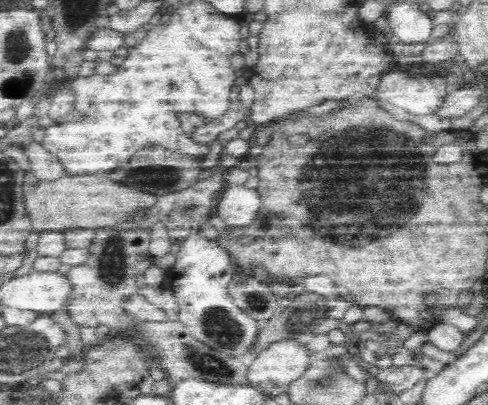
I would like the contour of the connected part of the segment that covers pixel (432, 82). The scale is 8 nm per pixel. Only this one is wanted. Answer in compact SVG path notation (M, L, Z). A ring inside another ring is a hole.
M405 72L383 73L377 81L373 96L379 108L401 108L407 114L429 114L447 93L443 78L413 80Z

